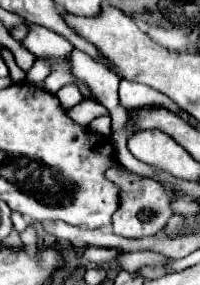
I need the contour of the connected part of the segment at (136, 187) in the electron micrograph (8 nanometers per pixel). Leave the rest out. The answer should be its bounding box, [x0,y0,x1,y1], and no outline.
[107,170,171,238]

